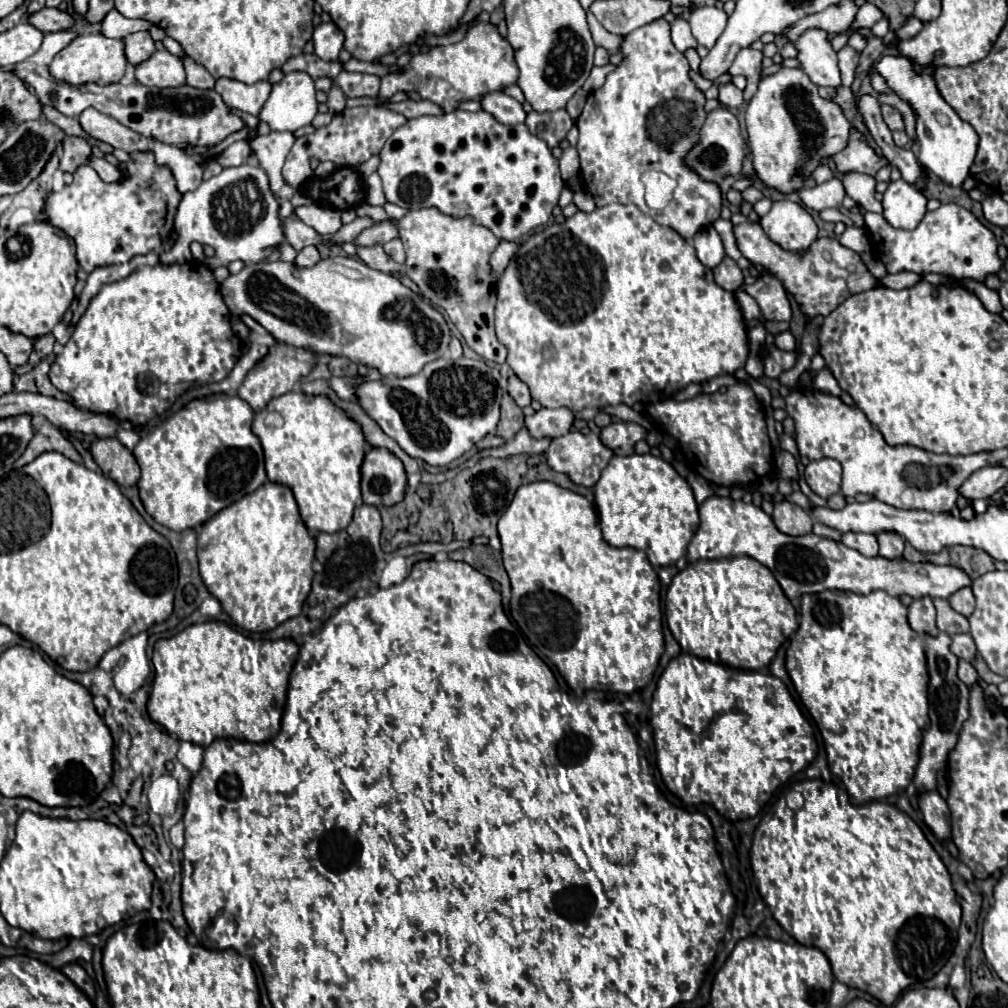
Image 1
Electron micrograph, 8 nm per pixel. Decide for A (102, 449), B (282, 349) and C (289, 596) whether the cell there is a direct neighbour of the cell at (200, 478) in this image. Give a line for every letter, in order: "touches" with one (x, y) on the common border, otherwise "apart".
A: touches (138, 466)
B: touches (246, 403)
C: touches (232, 502)

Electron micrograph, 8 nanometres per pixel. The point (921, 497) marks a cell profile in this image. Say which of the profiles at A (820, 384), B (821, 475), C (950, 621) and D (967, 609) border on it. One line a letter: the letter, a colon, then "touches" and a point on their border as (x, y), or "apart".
A: touches (826, 393)
B: touches (836, 461)
C: apart
D: apart

